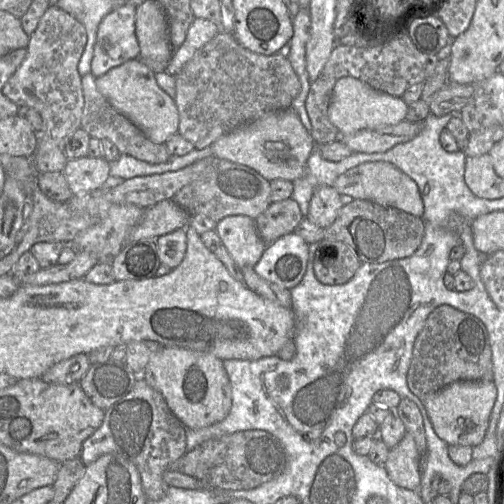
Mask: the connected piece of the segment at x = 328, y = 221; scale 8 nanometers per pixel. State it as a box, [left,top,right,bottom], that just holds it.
[307,186,342,229]

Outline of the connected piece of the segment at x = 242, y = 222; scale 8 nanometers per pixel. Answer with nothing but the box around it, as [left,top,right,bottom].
[215,216,266,268]

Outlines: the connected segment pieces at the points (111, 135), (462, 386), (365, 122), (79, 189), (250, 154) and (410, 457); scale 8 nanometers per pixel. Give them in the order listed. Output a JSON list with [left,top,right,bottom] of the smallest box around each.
[[81,73,171,164],[423,381,497,446],[328,76,408,136],[63,157,110,195],[211,107,315,182],[383,432,420,491]]

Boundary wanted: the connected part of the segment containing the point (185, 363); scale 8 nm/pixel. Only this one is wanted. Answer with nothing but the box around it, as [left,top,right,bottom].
[139,347,232,429]

